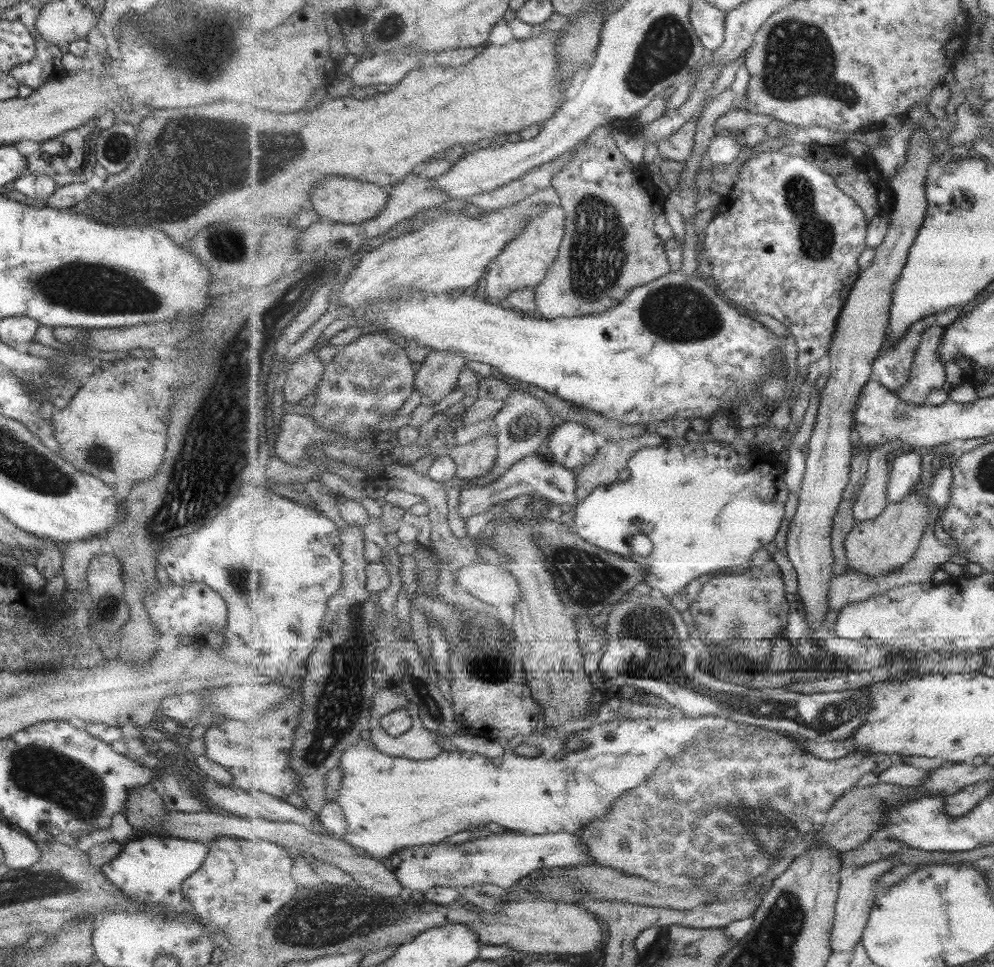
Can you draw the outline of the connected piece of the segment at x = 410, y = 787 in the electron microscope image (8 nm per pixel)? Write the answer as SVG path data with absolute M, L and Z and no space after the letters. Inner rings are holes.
M709 716L709 718L680 718L673 717L667 719L653 719L653 718L627 718L615 719L609 721L608 723L593 723L590 726L578 726L575 731L569 731L569 733L564 731L556 731L554 737L547 737L542 733L533 733L529 736L519 735L515 738L509 739L506 747L505 754L503 756L503 761L500 765L495 766L491 762L491 758L488 756L477 754L476 752L469 751L444 751L435 758L429 760L419 760L403 758L391 754L385 754L383 751L379 750L372 739L364 740L359 739L355 744L352 744L350 748L344 752L342 756L342 761L340 768L343 770L344 777L341 781L341 787L337 792L335 800L342 806L347 819L347 834L343 834L341 837L344 844L352 849L360 851L362 854L367 856L375 857L376 859L387 860L395 853L400 850L419 846L419 845L436 845L444 842L445 838L453 836L453 834L459 834L459 832L465 832L465 830L476 832L477 826L485 826L489 822L495 822L503 827L507 831L511 832L526 832L528 834L549 834L555 832L567 831L571 834L579 833L580 830L590 822L597 819L602 819L607 813L611 812L615 801L623 794L623 790L629 790L629 788L635 788L639 784L643 784L649 776L651 776L655 769L666 759L665 756L679 756L693 740L699 732L703 730L725 730L726 733L739 734L739 736L746 737L749 733L762 733L767 730L763 726L753 726L751 724L737 724L737 722L731 722L727 718L721 718L719 716ZM573 737L581 737L586 742L586 748L580 748L579 750L568 750L566 748L566 742ZM520 744L530 744L531 746L536 746L540 748L541 754L536 757L529 757L519 755L516 753L516 748Z

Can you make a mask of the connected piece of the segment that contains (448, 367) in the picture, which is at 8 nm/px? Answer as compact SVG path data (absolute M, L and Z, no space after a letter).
M431 350L416 372L416 386L421 392L422 402L435 409L457 388L462 368L468 361L463 353Z

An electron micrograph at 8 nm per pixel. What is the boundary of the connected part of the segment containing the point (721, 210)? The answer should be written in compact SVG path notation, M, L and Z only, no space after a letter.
M782 150L762 151L747 159L731 192L723 196L716 210L703 242L703 252L711 265L712 282L735 306L769 314L790 330L798 348L799 378L796 382L801 384L809 366L829 354L843 307L862 272L857 262L868 248L866 238L870 223L866 214L814 160Z

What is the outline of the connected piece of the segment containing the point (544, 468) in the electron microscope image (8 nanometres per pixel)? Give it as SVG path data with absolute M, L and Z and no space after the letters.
M533 453L515 463L499 479L488 485L474 484L468 490L459 489L459 502L457 504L458 514L465 522L471 515L484 516L488 508L506 501L513 500L517 496L537 493L547 503L553 503L563 508L575 508L579 503L577 499L575 474L572 469L566 468L556 462L547 461L546 457Z

